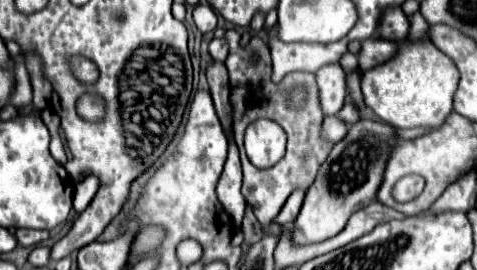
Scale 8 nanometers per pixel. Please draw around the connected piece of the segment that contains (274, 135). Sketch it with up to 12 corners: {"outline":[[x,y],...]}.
{"outline":[[259,118],[244,147],[254,166],[269,168],[285,154],[285,132]]}

